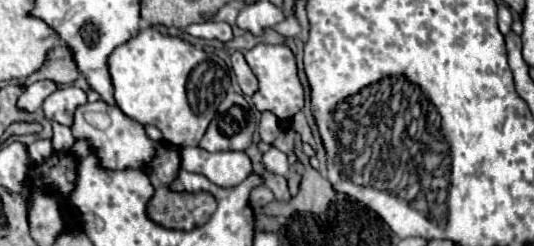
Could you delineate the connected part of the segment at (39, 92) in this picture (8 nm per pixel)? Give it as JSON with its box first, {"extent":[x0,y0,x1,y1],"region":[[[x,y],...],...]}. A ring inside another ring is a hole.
{"extent":[16,81,56,113],"region":[[[36,81],[30,87],[26,87],[26,91],[18,97],[16,107],[20,111],[26,113],[36,113],[42,109],[42,103],[48,95],[52,95],[56,91],[56,83],[54,81]]]}

